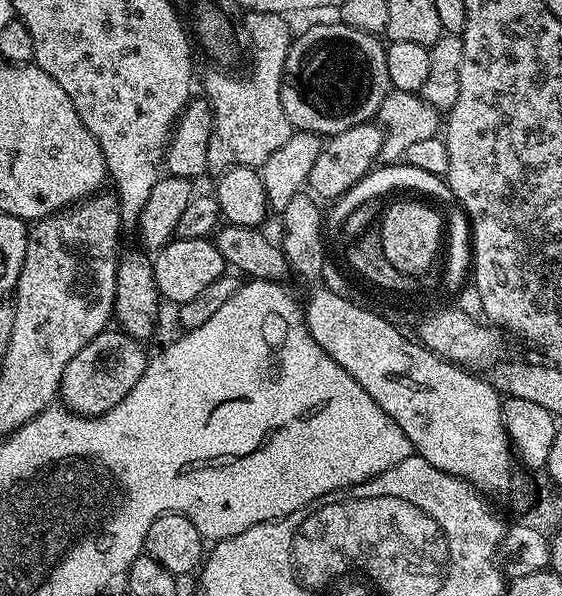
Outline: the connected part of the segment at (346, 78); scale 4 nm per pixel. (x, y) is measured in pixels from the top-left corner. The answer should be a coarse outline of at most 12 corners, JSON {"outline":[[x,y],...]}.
{"outline":[[315,23],[291,40],[281,109],[330,137],[374,120],[387,48]]}

